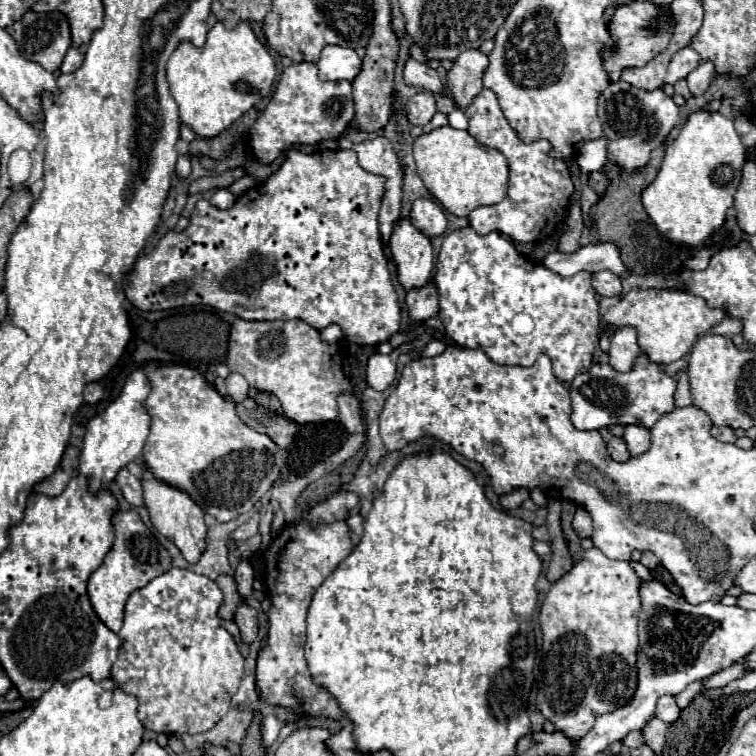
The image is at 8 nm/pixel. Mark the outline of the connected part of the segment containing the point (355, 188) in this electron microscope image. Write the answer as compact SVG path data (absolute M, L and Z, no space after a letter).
M291 150L287 154L287 160L283 162L283 166L269 178L269 182L255 186L245 196L237 198L237 202L231 208L219 210L209 200L199 200L191 214L191 222L183 232L175 232L175 230L167 232L159 240L159 244L153 252L143 254L135 260L133 268L125 274L125 280L123 280L125 296L139 310L165 310L165 308L179 308L179 306L191 306L191 304L205 304L205 306L213 306L217 310L235 314L243 320L295 320L295 318L301 318L317 330L323 330L329 324L339 324L345 338L357 346L375 346L375 344L387 342L395 332L399 332L401 308L397 302L397 292L391 282L391 274L387 268L387 258L383 254L383 244L381 244L381 234L379 234L377 218L379 218L381 198L385 192L383 184L385 184L385 178L365 172L359 166L357 154L353 150L323 150L323 152L315 152L315 154L303 154L299 150Z

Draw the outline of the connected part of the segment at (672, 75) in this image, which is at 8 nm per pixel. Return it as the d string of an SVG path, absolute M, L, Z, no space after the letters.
M681 48L675 52L675 56L671 58L671 64L667 68L667 76L665 82L667 84L675 84L677 80L683 80L693 68L697 68L699 64L699 54L693 48Z

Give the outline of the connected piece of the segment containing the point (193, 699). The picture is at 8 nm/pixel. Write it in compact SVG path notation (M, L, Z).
M171 568L129 596L125 622L119 630L121 648L111 668L111 680L119 690L137 696L137 714L145 728L165 734L203 734L229 712L231 696L243 678L243 656L231 634L221 626L217 614L221 600L223 594L213 580L181 568Z

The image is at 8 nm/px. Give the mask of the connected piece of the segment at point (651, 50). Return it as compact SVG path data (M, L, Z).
M631 2L627 6L617 6L609 32L613 38L613 44L617 46L617 50L607 48L603 54L603 66L605 72L609 74L611 82L617 82L621 76L623 68L629 66L645 66L651 58L655 58L657 54L661 54L669 40L671 40L671 32L673 32L673 20L667 24L665 20L661 20L665 12L661 12L655 4L651 2Z

